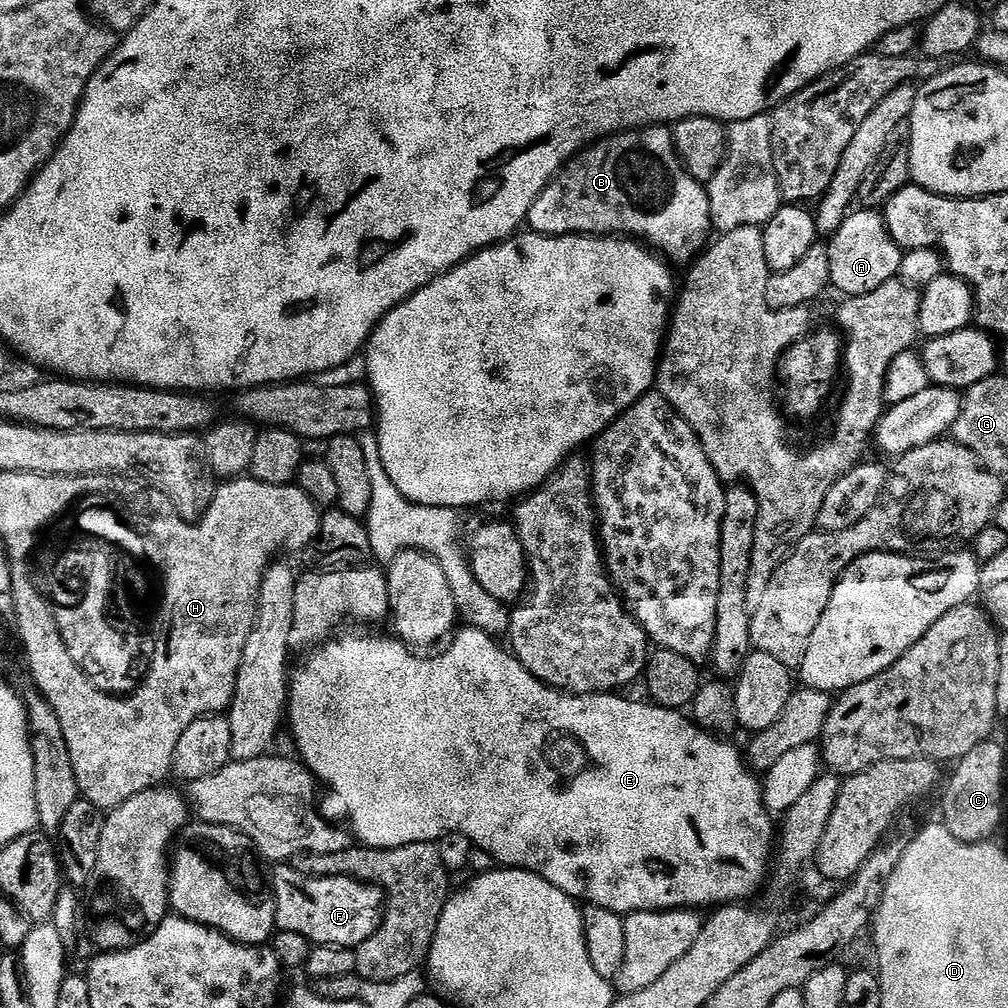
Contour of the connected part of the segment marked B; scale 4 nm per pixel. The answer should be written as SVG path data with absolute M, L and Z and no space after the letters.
M649 126L606 136L577 152L544 187L542 194L538 194L526 224L531 231L544 236L627 234L649 245L657 244L652 245L657 249L680 252L699 242L704 223L707 225L711 218L712 203L707 187L694 179L681 164L671 131L664 126Z

